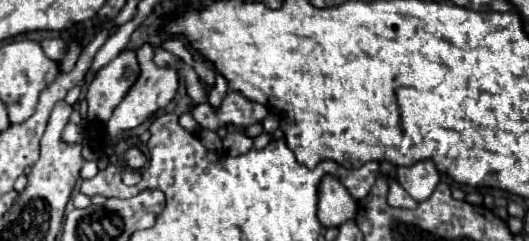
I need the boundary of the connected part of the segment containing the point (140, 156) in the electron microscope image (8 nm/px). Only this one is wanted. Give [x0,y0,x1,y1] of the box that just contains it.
[123,146,145,170]

